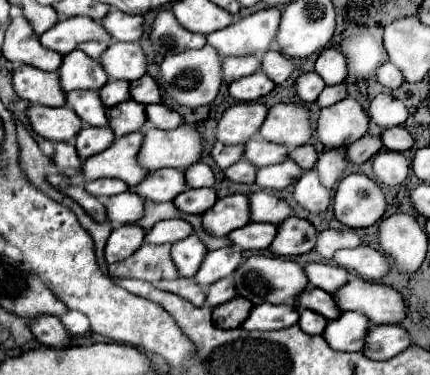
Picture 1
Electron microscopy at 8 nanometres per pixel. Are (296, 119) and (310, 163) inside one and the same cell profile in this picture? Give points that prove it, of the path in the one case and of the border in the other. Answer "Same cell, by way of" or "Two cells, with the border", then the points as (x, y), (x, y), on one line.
Two cells, with the border (292, 148), (301, 147), (302, 145), (312, 143)

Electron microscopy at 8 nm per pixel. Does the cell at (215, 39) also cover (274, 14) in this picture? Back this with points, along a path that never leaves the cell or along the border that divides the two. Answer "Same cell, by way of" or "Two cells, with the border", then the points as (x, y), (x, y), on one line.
Same cell, by way of (254, 25)

